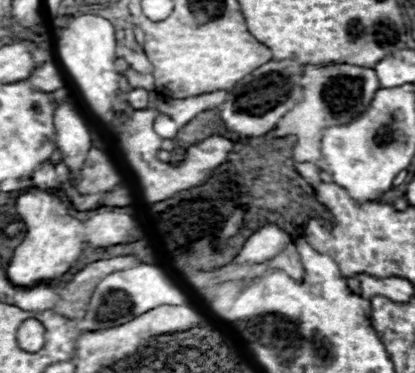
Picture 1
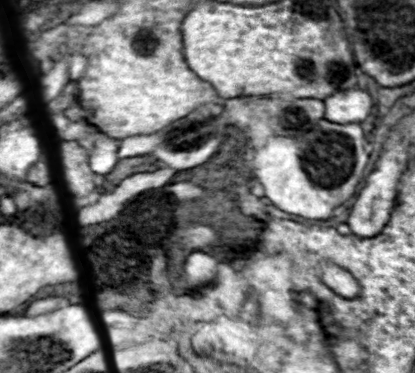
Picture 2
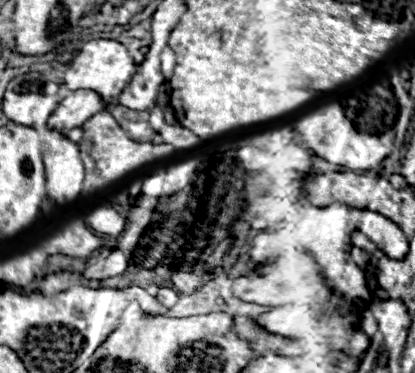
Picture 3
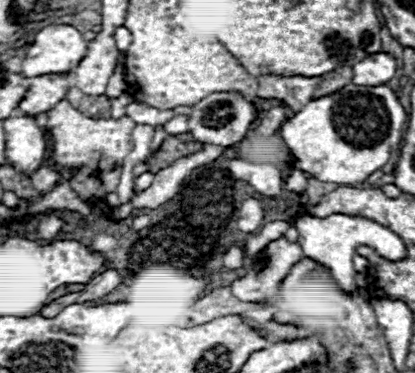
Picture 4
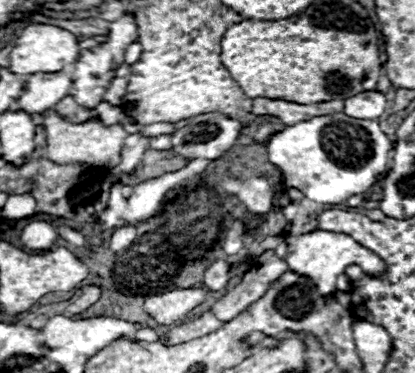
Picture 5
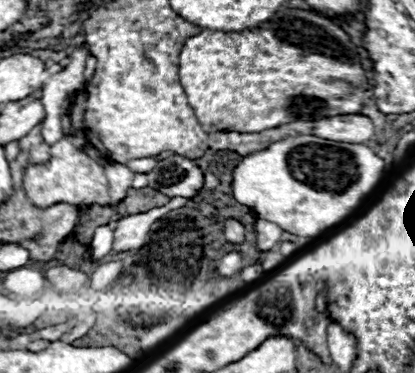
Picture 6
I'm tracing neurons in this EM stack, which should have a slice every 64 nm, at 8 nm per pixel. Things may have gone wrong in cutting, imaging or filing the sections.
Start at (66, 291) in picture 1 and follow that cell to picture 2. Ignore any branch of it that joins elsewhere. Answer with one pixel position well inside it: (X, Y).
(46, 305)

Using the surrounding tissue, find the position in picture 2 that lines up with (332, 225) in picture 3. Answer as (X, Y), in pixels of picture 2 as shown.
(283, 268)

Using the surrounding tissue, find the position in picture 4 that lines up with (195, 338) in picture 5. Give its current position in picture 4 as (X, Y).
(217, 319)

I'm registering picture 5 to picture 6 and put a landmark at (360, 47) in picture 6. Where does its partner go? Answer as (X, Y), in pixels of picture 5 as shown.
(380, 22)

